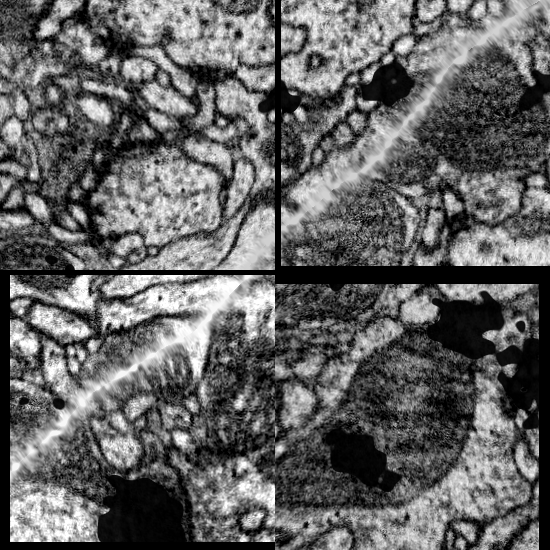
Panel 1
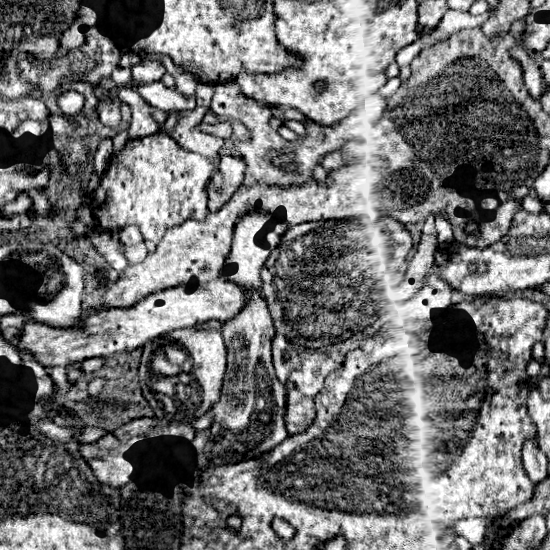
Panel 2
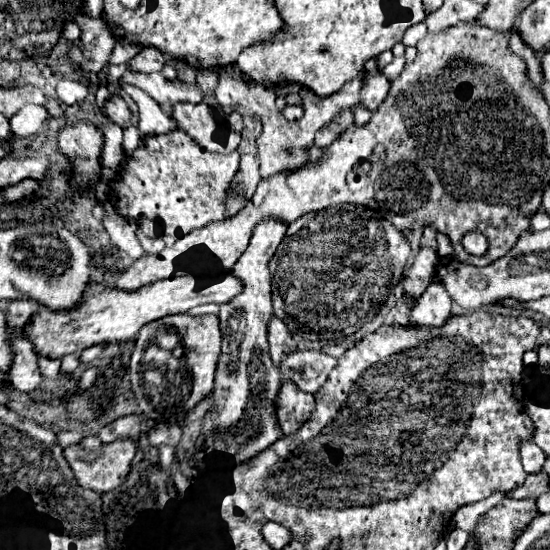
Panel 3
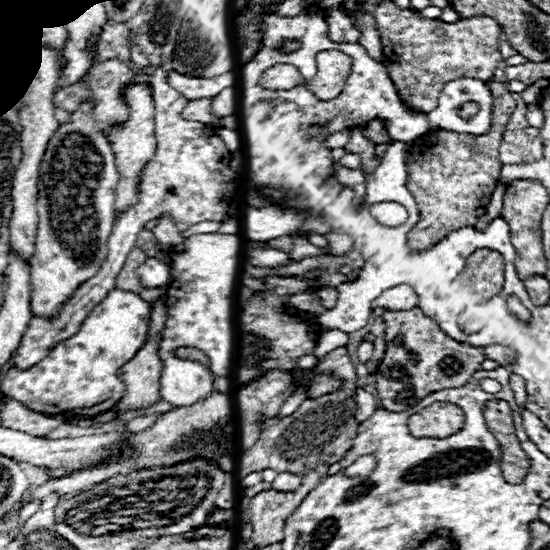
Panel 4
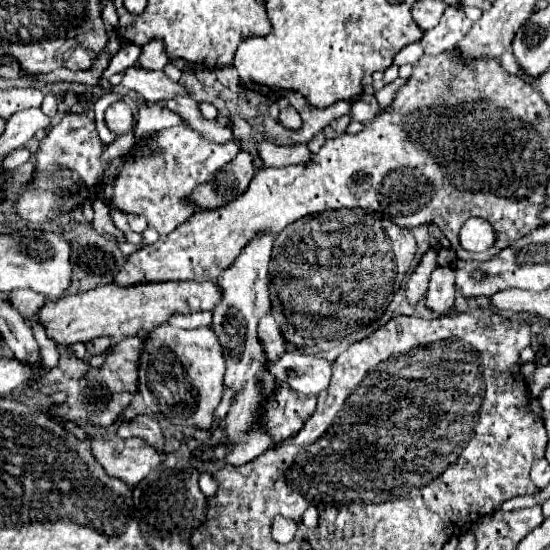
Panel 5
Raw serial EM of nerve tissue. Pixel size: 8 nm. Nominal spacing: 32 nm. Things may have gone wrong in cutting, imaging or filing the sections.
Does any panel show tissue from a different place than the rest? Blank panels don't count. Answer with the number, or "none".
4

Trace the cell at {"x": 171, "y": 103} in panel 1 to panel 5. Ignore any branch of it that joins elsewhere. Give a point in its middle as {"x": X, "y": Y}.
{"x": 153, "y": 86}

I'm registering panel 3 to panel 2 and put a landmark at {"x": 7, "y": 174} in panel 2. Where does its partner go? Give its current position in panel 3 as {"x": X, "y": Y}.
{"x": 13, "y": 157}

